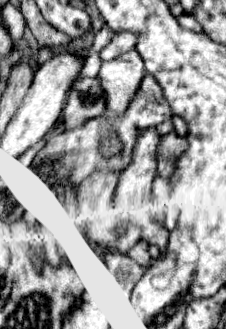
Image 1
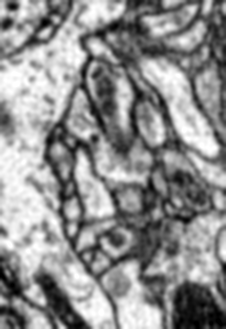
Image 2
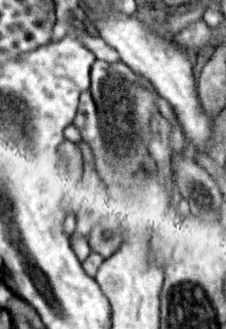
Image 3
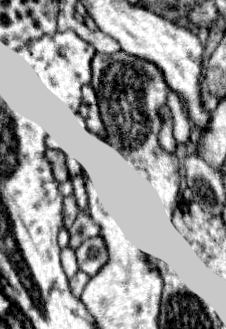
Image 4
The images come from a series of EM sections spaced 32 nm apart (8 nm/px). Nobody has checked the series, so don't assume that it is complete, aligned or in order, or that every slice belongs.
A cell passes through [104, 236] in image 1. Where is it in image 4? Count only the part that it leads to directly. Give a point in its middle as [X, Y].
[90, 255]

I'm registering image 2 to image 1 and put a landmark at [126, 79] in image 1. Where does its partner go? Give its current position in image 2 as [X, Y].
[102, 89]

